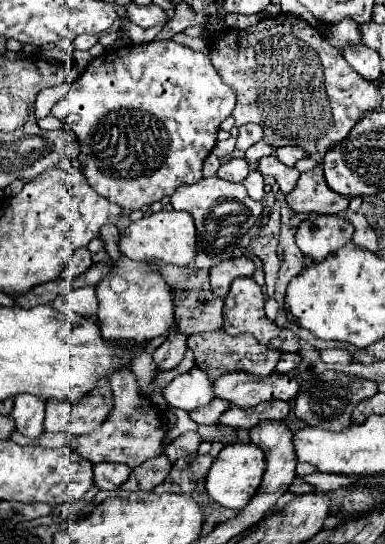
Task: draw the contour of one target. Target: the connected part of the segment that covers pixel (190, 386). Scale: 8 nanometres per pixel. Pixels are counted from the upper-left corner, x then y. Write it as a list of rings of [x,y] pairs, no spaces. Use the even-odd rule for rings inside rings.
[[[192,368],[186,374],[178,374],[166,388],[164,398],[170,406],[182,408],[186,412],[204,406],[206,402],[214,400],[212,394],[212,382],[200,368]]]

